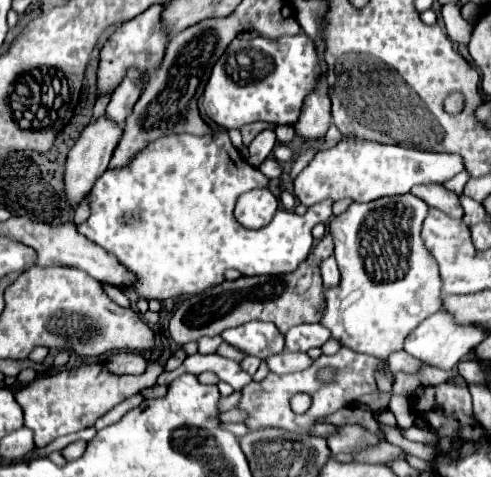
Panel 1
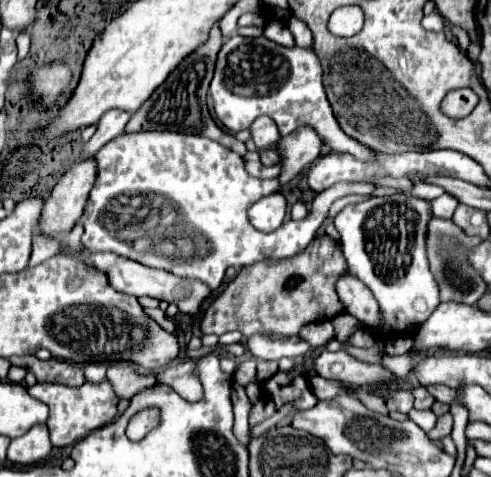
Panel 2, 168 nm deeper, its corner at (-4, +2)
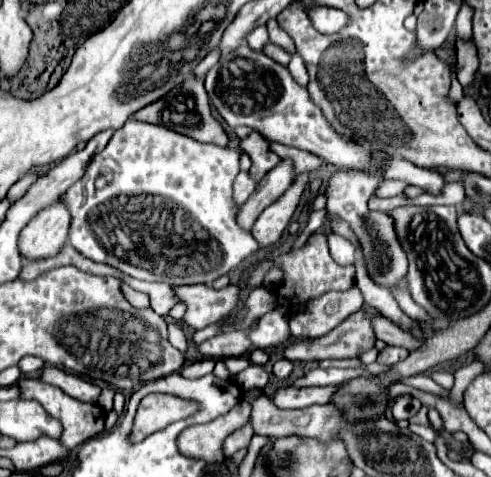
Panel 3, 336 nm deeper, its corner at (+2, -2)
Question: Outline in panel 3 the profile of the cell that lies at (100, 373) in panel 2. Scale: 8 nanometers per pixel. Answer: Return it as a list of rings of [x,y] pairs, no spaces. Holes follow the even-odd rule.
[[[104,386],[101,389],[101,395],[98,400],[98,404],[105,412],[109,412],[113,409],[113,400],[115,395],[115,390],[111,389],[110,386]]]

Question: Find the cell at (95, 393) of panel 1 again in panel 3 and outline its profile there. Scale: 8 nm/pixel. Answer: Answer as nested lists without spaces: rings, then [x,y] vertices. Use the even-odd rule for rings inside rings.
[[[20,378],[18,388],[20,388],[20,399],[38,400],[54,418],[58,418],[62,422],[64,432],[62,432],[60,440],[62,440],[64,446],[78,448],[84,442],[88,442],[90,438],[94,438],[94,436],[104,432],[104,416],[106,416],[106,412],[98,404],[80,402],[80,400],[64,394],[60,388],[56,388],[52,384],[46,384],[46,382],[40,382],[38,378]]]

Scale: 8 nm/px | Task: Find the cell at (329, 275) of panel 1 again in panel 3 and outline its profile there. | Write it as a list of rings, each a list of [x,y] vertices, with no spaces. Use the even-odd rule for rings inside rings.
[[[376,318],[374,320],[374,330],[376,336],[380,340],[384,340],[386,344],[394,344],[394,346],[402,346],[406,350],[418,350],[422,344],[416,342],[416,338],[412,338],[412,334],[408,334],[408,330],[400,330],[396,324],[392,324],[390,320],[384,318]]]

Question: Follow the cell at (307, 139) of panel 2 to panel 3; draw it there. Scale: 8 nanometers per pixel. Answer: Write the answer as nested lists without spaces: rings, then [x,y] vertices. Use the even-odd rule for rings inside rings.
[[[282,160],[274,170],[270,170],[262,182],[258,182],[252,196],[240,206],[240,214],[236,216],[236,222],[244,226],[244,230],[252,230],[254,220],[260,216],[260,212],[276,202],[280,194],[284,194],[292,184],[292,162]]]

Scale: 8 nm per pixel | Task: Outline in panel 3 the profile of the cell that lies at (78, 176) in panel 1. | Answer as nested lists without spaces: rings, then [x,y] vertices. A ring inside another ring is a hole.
[[[56,202],[38,212],[20,232],[18,250],[26,260],[42,260],[56,256],[68,240],[70,212],[64,204]]]

